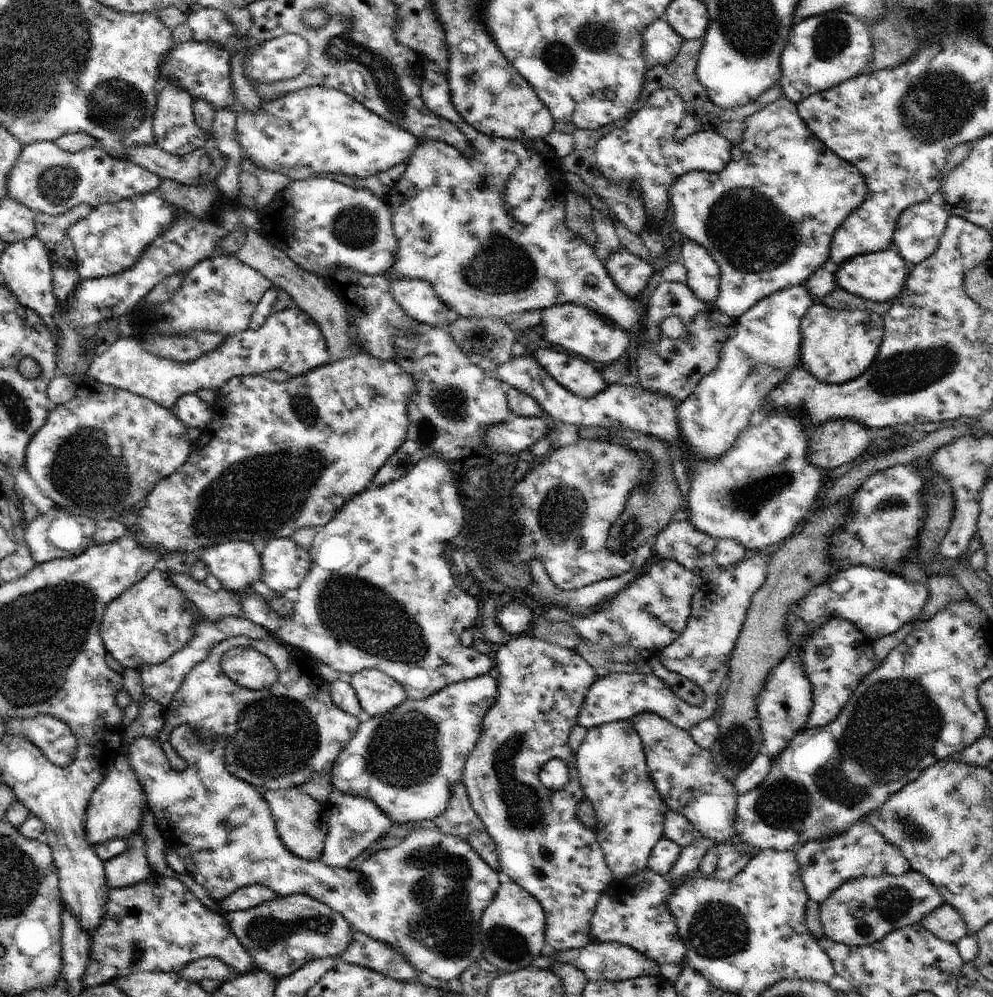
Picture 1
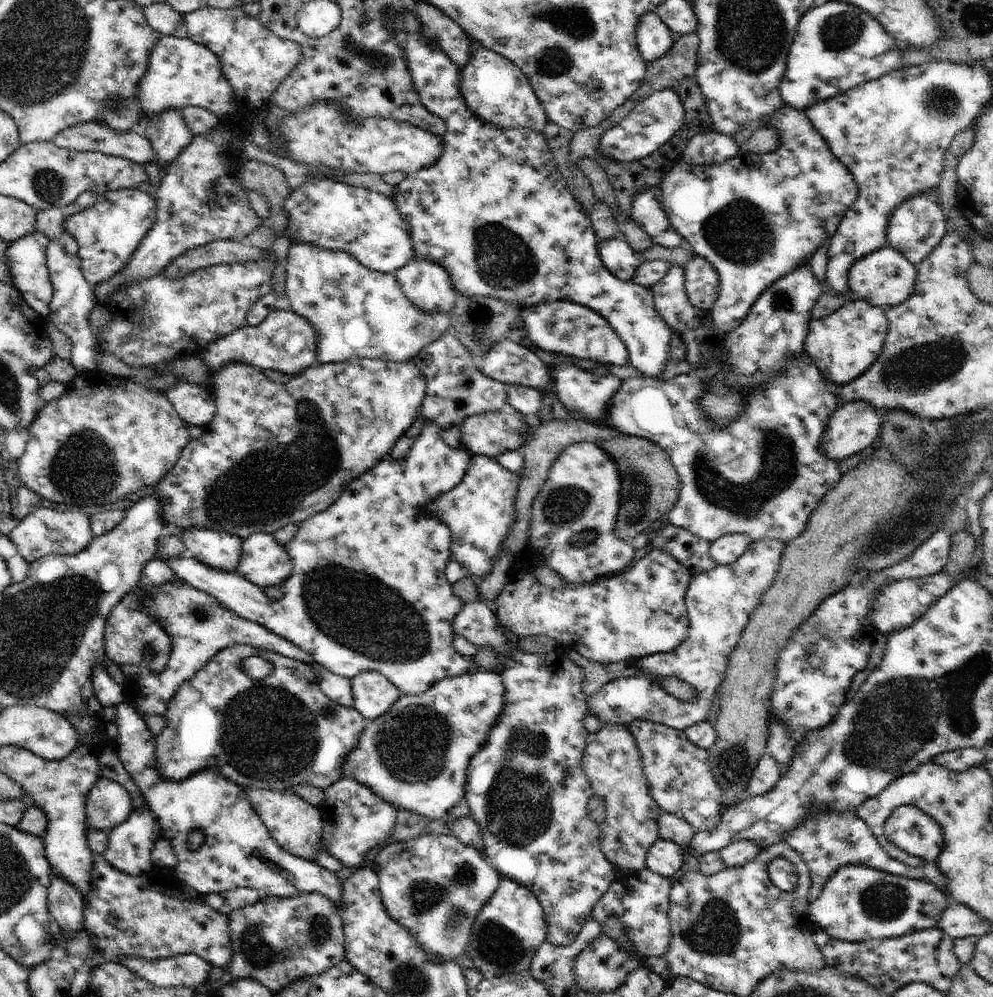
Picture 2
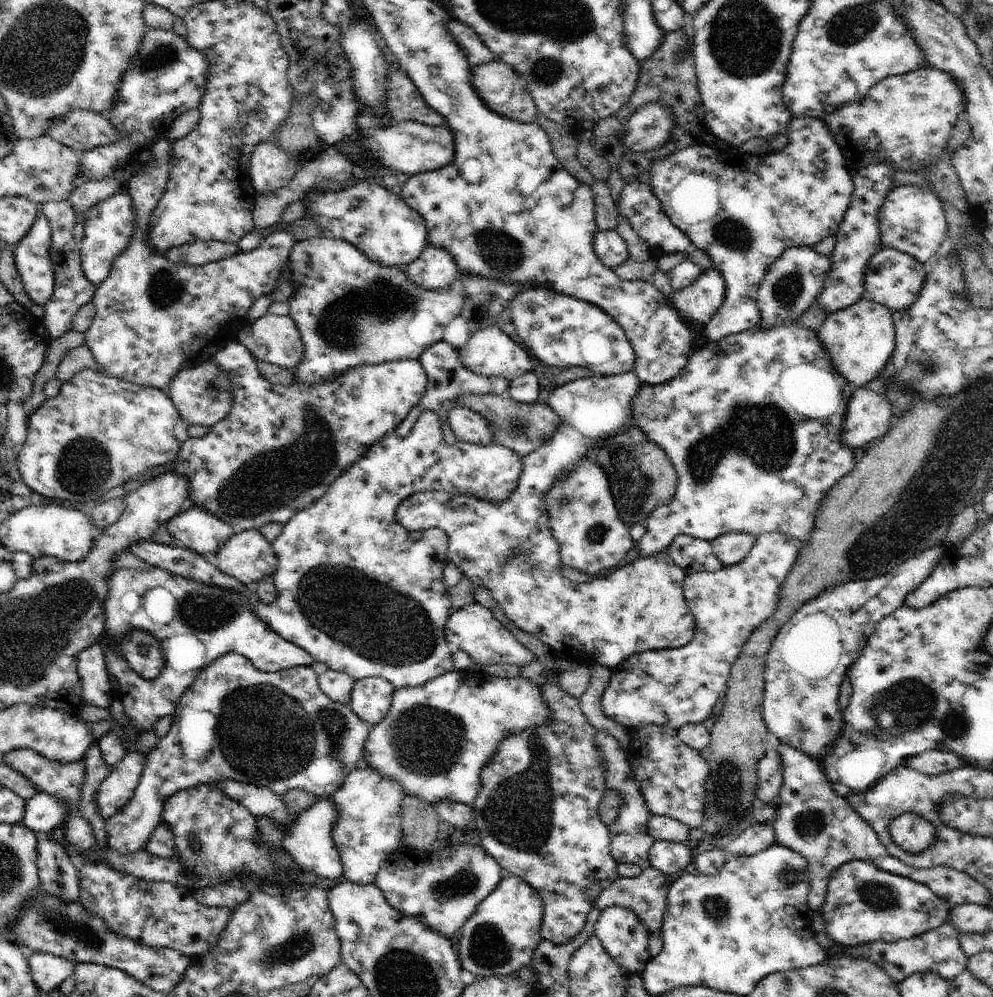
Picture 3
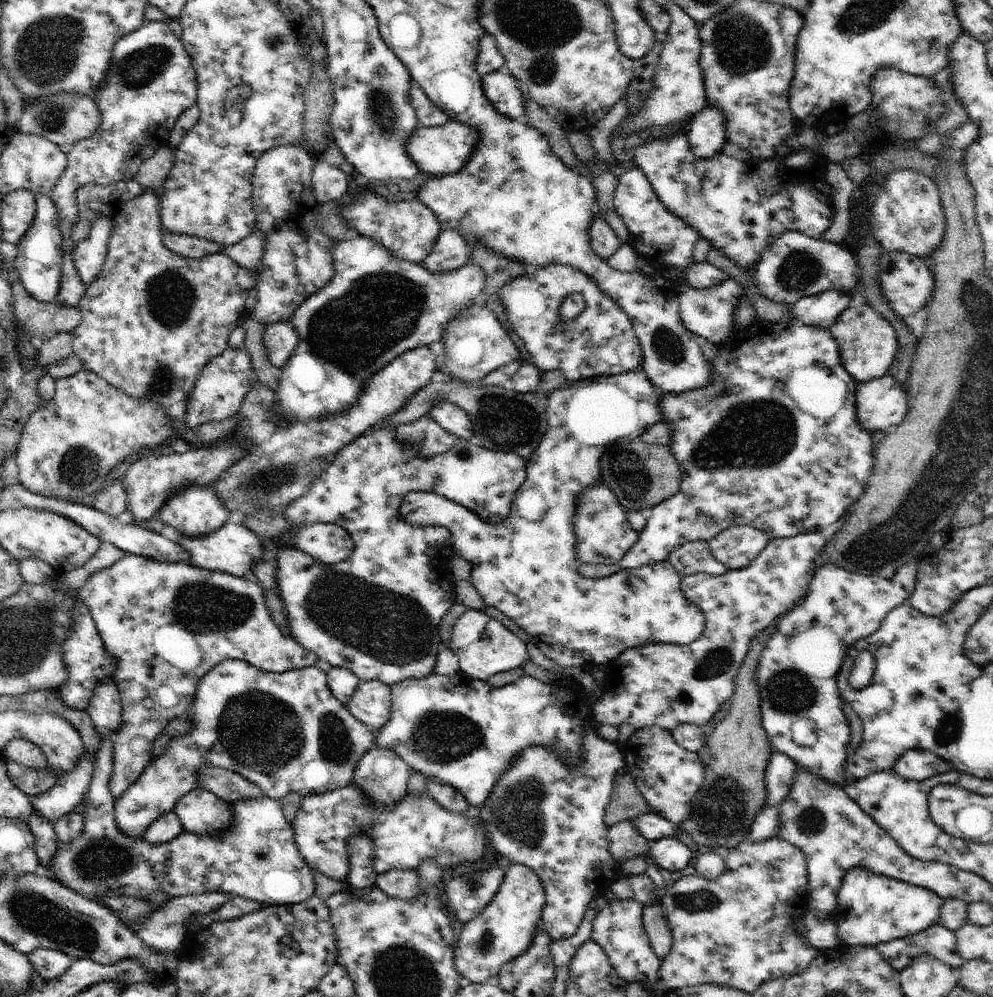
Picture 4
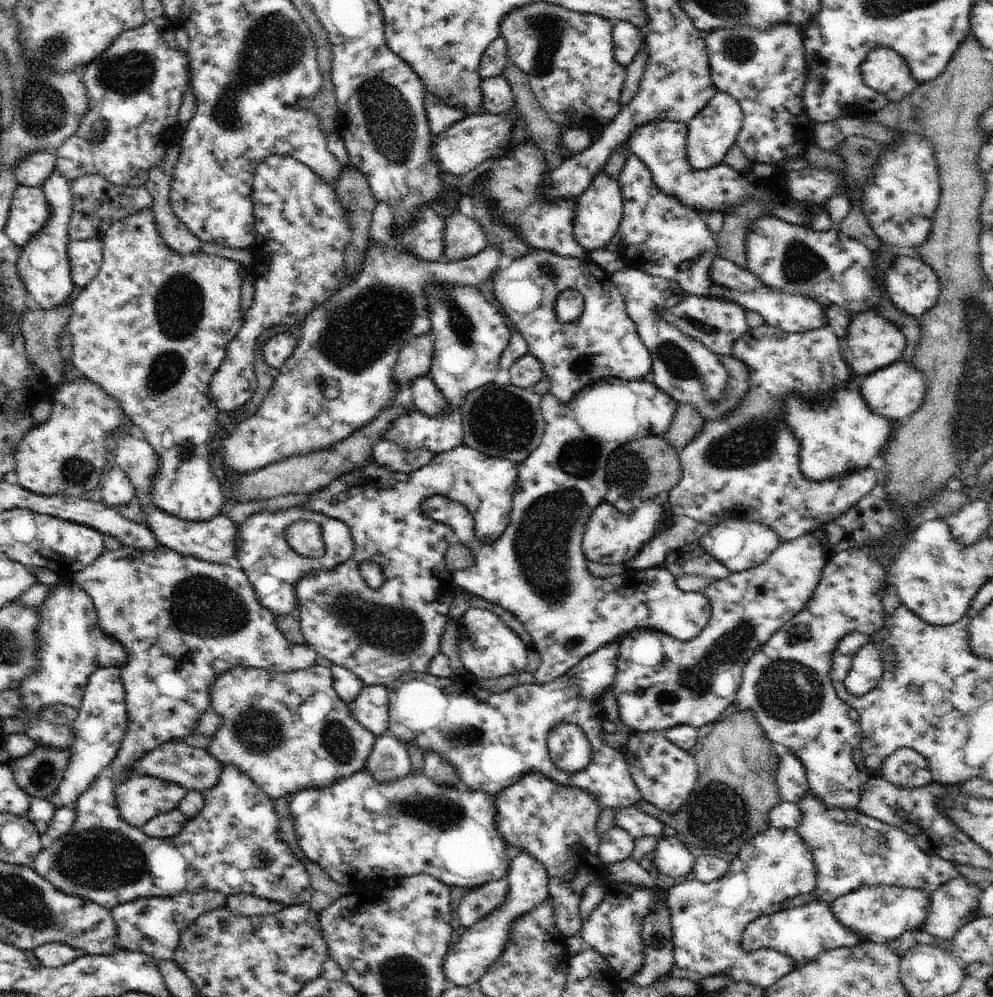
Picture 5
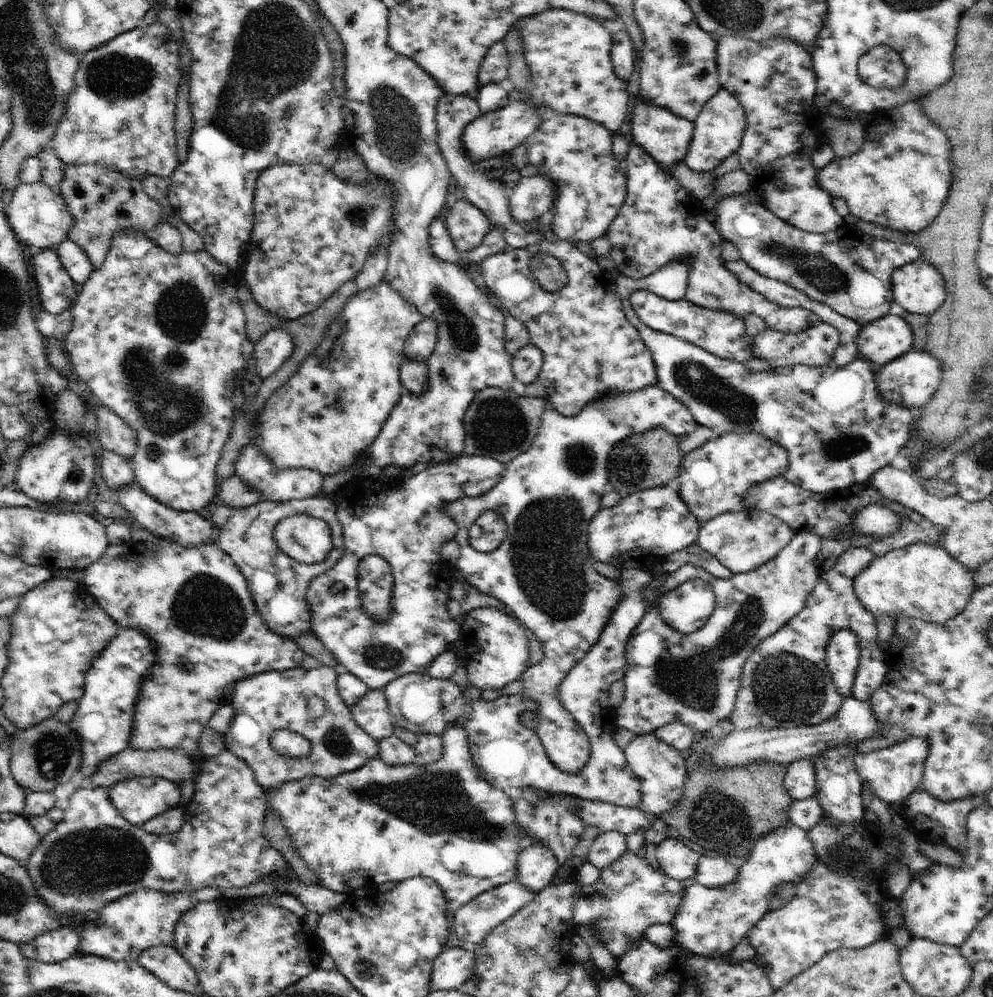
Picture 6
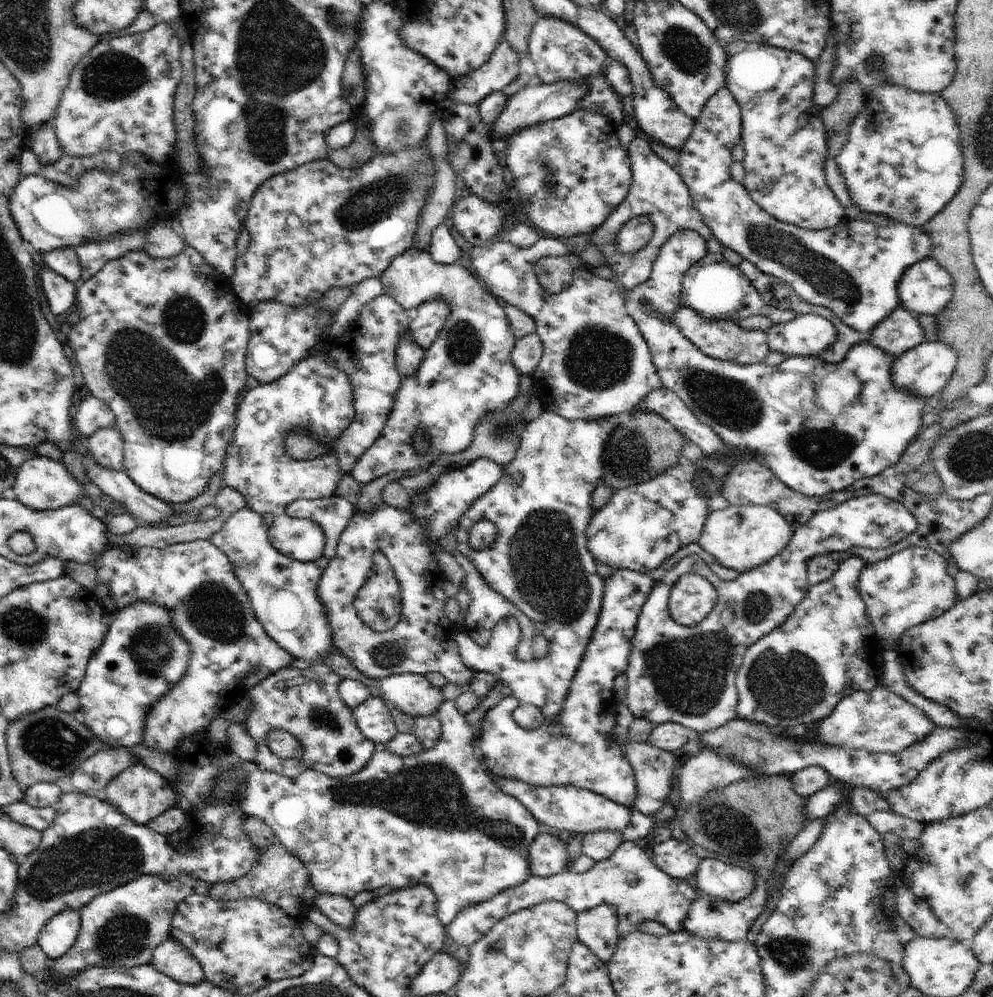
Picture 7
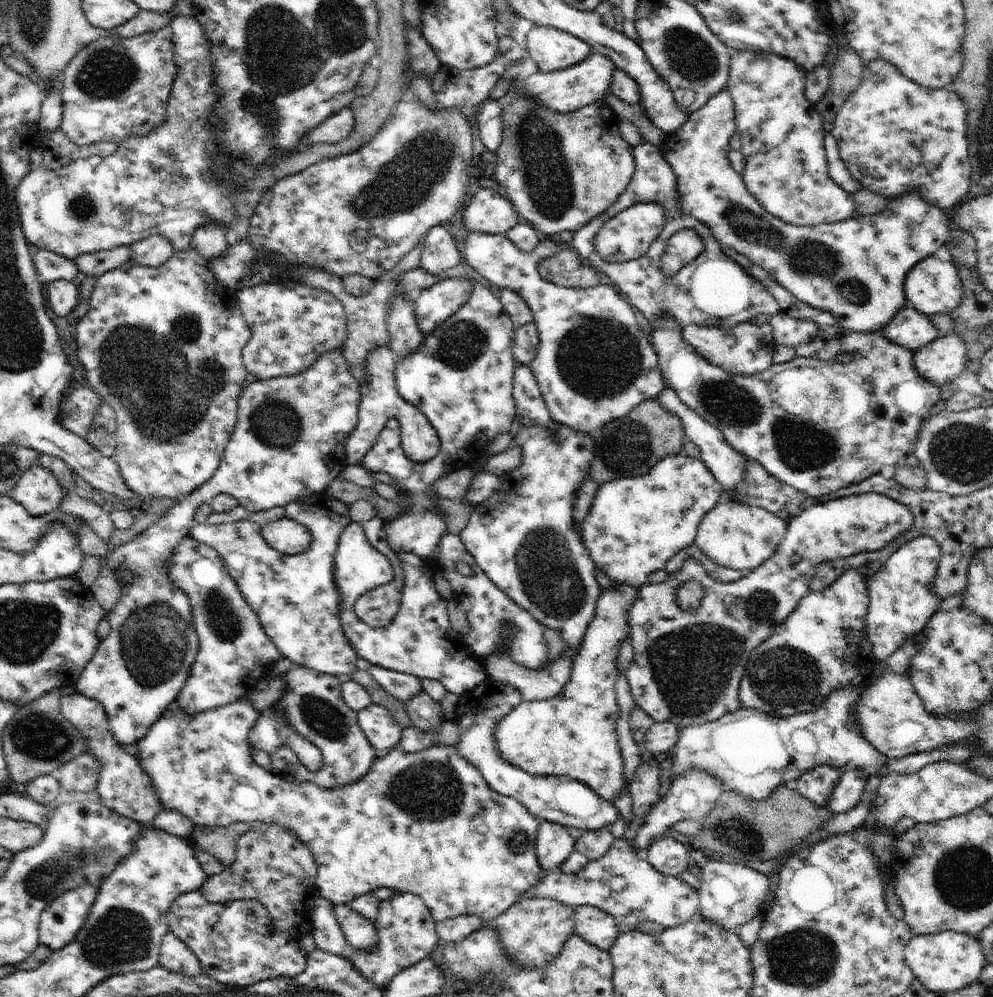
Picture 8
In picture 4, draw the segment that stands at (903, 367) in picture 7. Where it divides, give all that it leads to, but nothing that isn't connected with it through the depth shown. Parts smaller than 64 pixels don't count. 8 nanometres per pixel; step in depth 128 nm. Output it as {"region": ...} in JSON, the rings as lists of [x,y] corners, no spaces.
{"region":[[[884,374],[881,378],[860,382],[857,384],[856,394],[856,420],[862,430],[866,430],[876,438],[885,435],[906,418],[908,414],[908,385],[899,384],[896,378],[890,374]]]}

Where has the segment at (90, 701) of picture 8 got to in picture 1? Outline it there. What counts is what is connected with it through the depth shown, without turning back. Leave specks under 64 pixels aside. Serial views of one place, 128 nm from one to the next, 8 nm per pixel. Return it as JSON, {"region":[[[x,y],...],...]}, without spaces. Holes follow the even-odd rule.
{"region":[[[272,633],[269,636],[272,639],[270,637],[253,639],[242,635],[228,637],[216,643],[208,656],[204,657],[204,660],[196,666],[193,666],[192,670],[184,677],[180,688],[172,697],[172,702],[164,708],[164,726],[157,736],[162,745],[162,750],[169,758],[169,763],[174,770],[186,770],[187,761],[172,747],[170,734],[178,726],[190,724],[195,730],[200,730],[207,740],[212,737],[224,737],[227,740],[225,761],[228,772],[256,785],[261,790],[275,791],[292,787],[299,788],[314,773],[325,775],[331,772],[336,757],[354,738],[361,722],[358,717],[344,712],[339,706],[335,705],[329,693],[329,683],[316,670],[311,656],[307,656],[295,649],[294,646],[284,643]],[[238,646],[251,646],[258,652],[266,654],[276,666],[277,677],[274,686],[271,686],[268,690],[253,691],[239,686],[224,674],[220,668],[222,655],[227,650]],[[141,830],[128,839],[128,842],[128,849],[104,863],[105,878],[110,889],[134,886],[144,882],[153,872],[146,859]]]}

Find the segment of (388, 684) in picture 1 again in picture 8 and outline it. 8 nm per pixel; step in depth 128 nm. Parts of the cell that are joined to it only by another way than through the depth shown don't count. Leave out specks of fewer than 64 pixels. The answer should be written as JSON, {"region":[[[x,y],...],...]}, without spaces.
{"region":[[[371,703],[357,713],[357,720],[366,739],[379,754],[399,745],[403,729],[384,706]]]}

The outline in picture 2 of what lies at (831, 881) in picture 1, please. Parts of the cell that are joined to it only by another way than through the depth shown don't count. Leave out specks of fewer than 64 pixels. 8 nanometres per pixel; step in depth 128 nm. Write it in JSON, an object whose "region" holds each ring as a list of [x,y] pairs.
{"region":[[[813,807],[813,812],[807,815],[800,827],[785,835],[785,840],[808,865],[812,884],[809,888],[808,900],[814,902],[824,890],[824,885],[838,870],[846,865],[865,866],[884,871],[893,875],[908,877],[909,879],[922,879],[935,884],[943,893],[947,892],[947,879],[937,866],[936,862],[928,863],[920,868],[914,868],[892,858],[878,844],[865,821],[860,820],[855,811],[824,811],[823,807]]]}

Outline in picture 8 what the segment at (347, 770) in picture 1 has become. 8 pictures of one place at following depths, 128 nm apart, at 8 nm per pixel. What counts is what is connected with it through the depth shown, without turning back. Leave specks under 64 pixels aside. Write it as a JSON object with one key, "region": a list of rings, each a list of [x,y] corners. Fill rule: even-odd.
{"region":[[[617,584],[604,590],[596,604],[594,619],[582,638],[578,655],[574,658],[569,682],[562,692],[547,700],[520,702],[516,710],[504,716],[504,720],[496,728],[496,746],[498,746],[496,750],[506,762],[532,776],[560,776],[578,780],[608,802],[614,803],[624,794],[626,788],[624,760],[616,733],[616,722],[620,712],[615,688],[618,675],[616,665],[620,644],[630,635],[628,612],[636,602],[638,592],[639,588],[628,584]],[[370,664],[366,670],[388,694],[398,698],[401,702],[408,702],[412,696],[423,692],[421,683],[422,679],[414,675],[400,673]]]}

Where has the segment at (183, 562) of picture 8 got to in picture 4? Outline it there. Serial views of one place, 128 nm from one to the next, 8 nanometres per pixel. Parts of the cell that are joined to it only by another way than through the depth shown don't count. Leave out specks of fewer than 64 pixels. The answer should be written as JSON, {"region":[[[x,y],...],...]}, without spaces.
{"region":[[[125,552],[113,566],[94,572],[77,593],[88,606],[108,654],[118,660],[112,680],[120,692],[124,710],[122,724],[111,742],[110,794],[116,801],[151,764],[152,744],[165,732],[168,722],[194,712],[192,704],[200,680],[218,664],[224,660],[244,660],[266,672],[284,673],[315,666],[319,660],[315,653],[280,631],[265,606],[262,588],[244,577],[199,568],[188,562],[157,562]]]}

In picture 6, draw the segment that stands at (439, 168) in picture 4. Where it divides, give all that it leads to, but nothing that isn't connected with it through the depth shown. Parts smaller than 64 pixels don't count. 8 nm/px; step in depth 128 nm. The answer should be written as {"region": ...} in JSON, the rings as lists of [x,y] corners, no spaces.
{"region":[[[511,100],[508,104],[504,105],[501,109],[482,113],[475,121],[472,121],[469,125],[464,127],[461,142],[465,153],[468,155],[468,160],[477,164],[480,160],[488,160],[488,158],[494,158],[495,156],[502,156],[504,152],[510,152],[513,148],[521,143],[527,143],[530,138],[534,136],[538,127],[544,122],[548,116],[552,115],[552,111],[549,110],[546,104],[543,104],[541,116],[536,112],[536,105],[532,104],[532,100],[528,102]]]}

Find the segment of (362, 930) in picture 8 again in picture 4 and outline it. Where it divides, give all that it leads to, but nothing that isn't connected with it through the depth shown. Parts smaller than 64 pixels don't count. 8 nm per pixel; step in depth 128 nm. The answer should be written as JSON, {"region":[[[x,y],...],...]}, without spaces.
{"region":[[[112,738],[108,742],[102,745],[102,748],[99,750],[98,756],[96,757],[95,770],[93,778],[88,788],[88,792],[84,798],[82,798],[82,803],[79,807],[79,811],[84,816],[84,828],[82,828],[82,834],[76,838],[76,840],[70,840],[68,844],[59,843],[58,850],[56,850],[56,856],[52,858],[52,864],[50,864],[50,870],[47,872],[51,875],[51,878],[56,880],[58,884],[65,886],[68,889],[71,889],[74,892],[80,893],[88,899],[93,898],[102,898],[102,894],[108,894],[110,892],[120,892],[120,894],[126,894],[130,898],[148,898],[150,894],[158,894],[159,892],[164,892],[170,897],[181,898],[187,895],[200,895],[206,892],[222,892],[227,894],[232,894],[233,896],[242,896],[243,898],[248,898],[248,900],[256,900],[260,903],[265,903],[266,905],[272,906],[284,906],[298,904],[306,902],[308,898],[311,898],[315,892],[315,882],[314,882],[314,873],[308,866],[308,862],[304,859],[304,856],[300,854],[298,846],[295,842],[295,832],[291,823],[287,822],[287,819],[284,817],[282,808],[280,807],[280,802],[265,798],[244,798],[236,804],[229,804],[232,808],[232,816],[234,816],[234,822],[230,826],[230,830],[224,830],[224,832],[218,832],[216,836],[214,834],[204,834],[204,836],[196,836],[192,832],[184,832],[180,834],[177,838],[174,838],[168,844],[150,844],[144,838],[130,838],[130,835],[125,834],[124,830],[120,830],[116,823],[115,816],[115,803],[114,796],[110,794],[110,780],[112,776]]]}

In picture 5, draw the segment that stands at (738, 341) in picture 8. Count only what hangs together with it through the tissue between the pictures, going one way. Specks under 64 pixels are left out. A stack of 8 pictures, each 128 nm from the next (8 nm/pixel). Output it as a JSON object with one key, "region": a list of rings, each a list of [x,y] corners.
{"region":[[[684,295],[676,306],[658,311],[665,321],[671,322],[689,337],[695,338],[708,347],[715,355],[731,356],[731,350],[736,340],[748,329],[746,309],[737,302],[721,299],[720,297],[705,297],[704,295]]]}

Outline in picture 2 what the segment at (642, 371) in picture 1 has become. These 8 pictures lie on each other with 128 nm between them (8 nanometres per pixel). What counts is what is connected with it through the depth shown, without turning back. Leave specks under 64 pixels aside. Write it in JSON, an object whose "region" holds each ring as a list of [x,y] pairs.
{"region":[[[673,266],[661,281],[652,285],[650,289],[660,318],[663,318],[672,330],[667,365],[656,379],[669,381],[680,375],[689,375],[689,372],[701,367],[705,370],[705,366],[717,356],[716,352],[724,342],[726,334],[718,332],[713,326],[713,320],[708,311],[698,309],[688,302],[684,267]]]}

